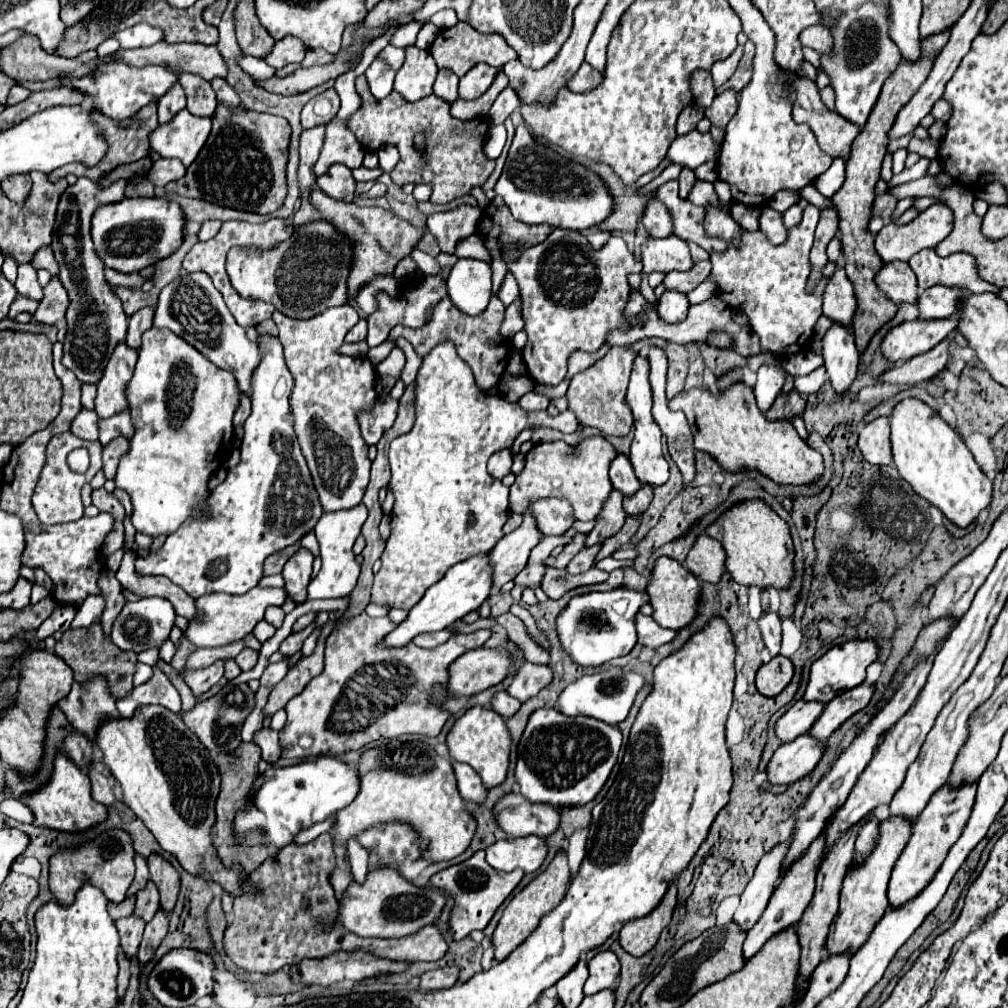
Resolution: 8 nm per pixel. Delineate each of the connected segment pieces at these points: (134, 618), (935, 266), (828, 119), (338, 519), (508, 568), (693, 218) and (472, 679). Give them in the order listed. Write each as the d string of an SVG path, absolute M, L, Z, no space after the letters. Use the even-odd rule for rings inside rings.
M142 599L136 603L126 603L122 613L114 621L110 639L114 641L114 645L118 645L118 649L124 649L124 651L142 653L142 651L154 649L154 647L160 649L162 643L168 641L168 637L170 637L170 631L174 627L174 617L176 617L174 607L166 599Z
M922 249L910 257L910 267L918 277L918 287L928 289L934 285L946 287L964 287L970 293L994 293L1000 295L1000 289L982 281L976 273L974 257L968 253L954 253L950 257L938 257L934 249Z
M794 77L794 89L790 89L790 99L794 103L794 121L796 123L806 123L810 125L810 129L814 129L814 135L818 139L818 145L824 153L832 155L832 157L840 157L844 161L848 161L850 157L850 147L852 147L852 141L858 137L858 133L862 131L858 125L846 121L844 117L840 117L838 113L832 113L824 107L824 103L820 101L820 95L818 95L818 87L814 81L810 79L800 79L800 77Z
M364 503L356 505L348 511L334 511L324 513L314 529L316 539L320 543L320 555L322 555L322 569L316 575L316 579L308 585L308 599L326 599L326 597L348 597L352 589L356 587L356 579L360 575L360 565L356 563L356 557L352 553L354 539L360 535L360 529L368 517L368 509Z
M526 511L522 525L510 535L504 535L490 551L494 589L500 589L504 583L512 581L526 567L530 551L534 549L534 545L538 545L538 539L542 539L542 533L534 517Z
M668 181L666 185L658 187L656 199L662 201L674 219L674 233L684 241L694 241L708 253L722 253L726 251L726 241L718 237L710 237L702 225L702 217L706 215L702 207L692 205L678 197L678 181Z
M470 649L450 665L448 691L458 699L464 695L482 693L488 687L506 679L512 667L512 657L502 649Z

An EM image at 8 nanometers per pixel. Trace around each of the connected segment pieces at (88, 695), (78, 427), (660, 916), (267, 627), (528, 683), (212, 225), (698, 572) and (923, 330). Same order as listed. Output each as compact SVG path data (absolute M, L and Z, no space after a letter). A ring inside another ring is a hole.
M94 677L90 685L82 689L82 685L74 683L68 697L64 697L58 707L64 711L70 725L86 735L92 743L98 731L98 725L108 719L120 719L116 709L116 701L106 687L106 679Z
M82 409L72 423L72 433L86 441L98 441L98 415L94 411Z
M672 883L668 887L662 903L654 909L654 913L650 913L644 919L628 921L620 929L620 945L622 945L622 949L626 953L634 955L634 957L642 957L644 953L648 953L658 943L662 929L668 927L674 907L676 907L676 885Z
M260 621L260 625L256 625L256 629L254 629L252 633L254 633L254 637L256 637L260 643L266 643L266 641L276 633L276 629L274 629L270 623Z
M524 663L520 667L520 671L514 675L512 685L508 687L508 693L512 697L516 697L520 703L532 699L534 695L538 695L546 685L550 685L552 681L552 669L544 667L544 665L532 665L532 663Z
M206 221L206 225L202 225L202 229L200 229L200 233L198 233L200 241L208 241L208 239L212 239L212 237L220 231L220 227L222 227L220 221Z
M702 535L690 549L684 567L700 581L718 583L726 571L724 563L726 563L726 551L722 549L722 545L716 539Z
M946 317L938 321L922 321L922 319L906 321L888 331L888 335L882 341L882 353L894 363L908 361L920 353L930 351L956 327L958 327L956 317Z

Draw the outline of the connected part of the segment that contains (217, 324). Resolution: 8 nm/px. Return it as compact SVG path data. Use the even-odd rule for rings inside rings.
M182 273L182 277L174 279L160 291L154 327L168 327L216 367L234 373L240 391L250 397L250 377L258 361L262 361L262 351L258 349L258 341L250 341L244 333L244 327L234 321L232 313L222 301L222 295L206 273Z

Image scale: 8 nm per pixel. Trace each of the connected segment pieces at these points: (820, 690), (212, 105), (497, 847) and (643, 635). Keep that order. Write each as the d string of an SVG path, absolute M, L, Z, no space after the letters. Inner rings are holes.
M852 639L842 645L832 647L826 655L814 661L810 669L810 683L806 687L804 699L828 703L832 697L840 695L842 691L848 691L850 687L858 687L866 679L866 667L874 663L876 659L878 659L878 645L874 645L874 641L870 639Z
M180 73L178 81L186 93L186 109L198 117L214 117L216 113L216 93L208 81L194 73Z
M530 835L522 839L502 839L486 849L486 861L496 871L510 873L514 869L524 869L534 873L540 869L548 855L546 839Z
M638 613L636 617L636 629L638 629L638 643L650 649L658 649L660 645L666 645L676 639L676 633L672 629L660 627L652 617L646 617Z

